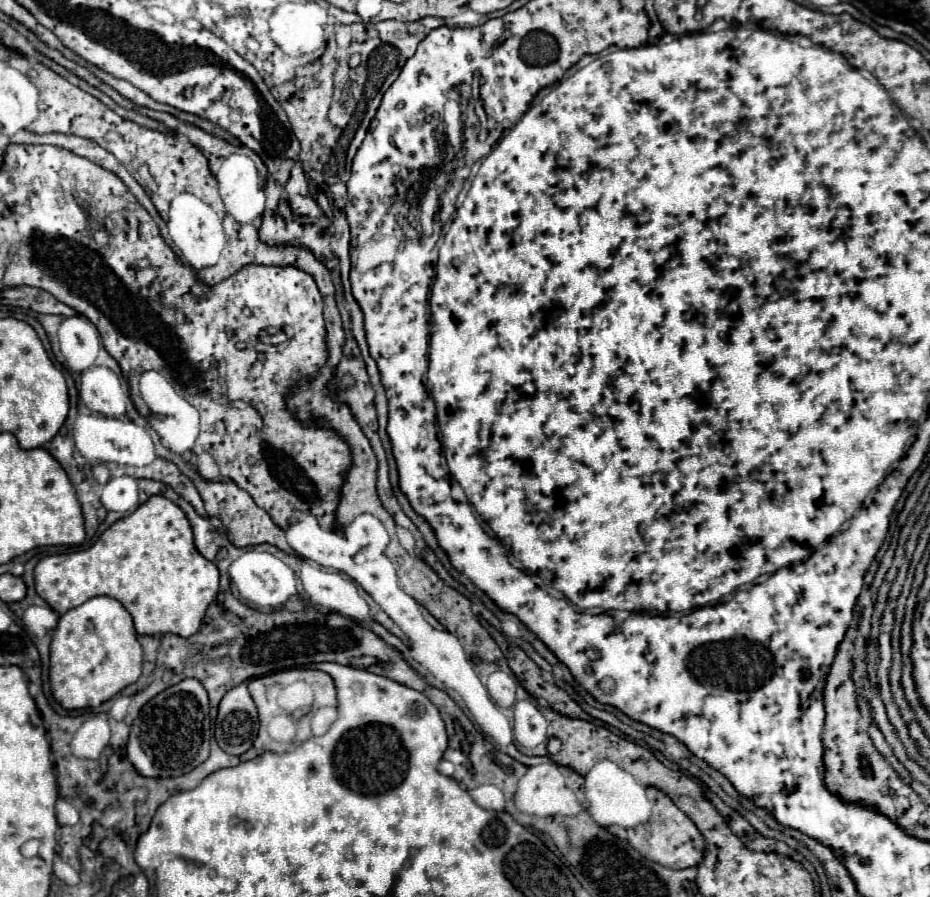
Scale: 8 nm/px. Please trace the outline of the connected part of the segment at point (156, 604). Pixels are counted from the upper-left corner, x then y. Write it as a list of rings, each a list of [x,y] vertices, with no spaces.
[[[157,494],[151,496],[145,504],[141,504],[133,514],[109,526],[91,548],[47,556],[39,560],[39,564],[35,566],[35,590],[57,614],[65,614],[67,610],[81,606],[93,596],[111,596],[117,598],[129,610],[137,634],[171,632],[189,638],[199,630],[207,606],[217,596],[219,570],[211,560],[203,558],[195,548],[193,530],[185,512],[165,496]]]

